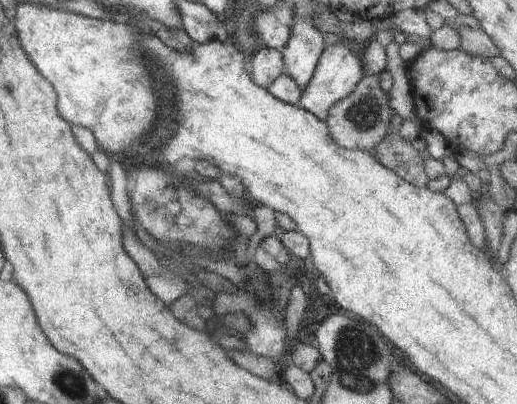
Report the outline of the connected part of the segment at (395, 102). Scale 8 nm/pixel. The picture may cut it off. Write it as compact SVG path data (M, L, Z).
M392 59L386 66L393 77L393 86L387 92L391 109L403 121L413 121L417 117L414 98L410 93L409 78L400 60Z

